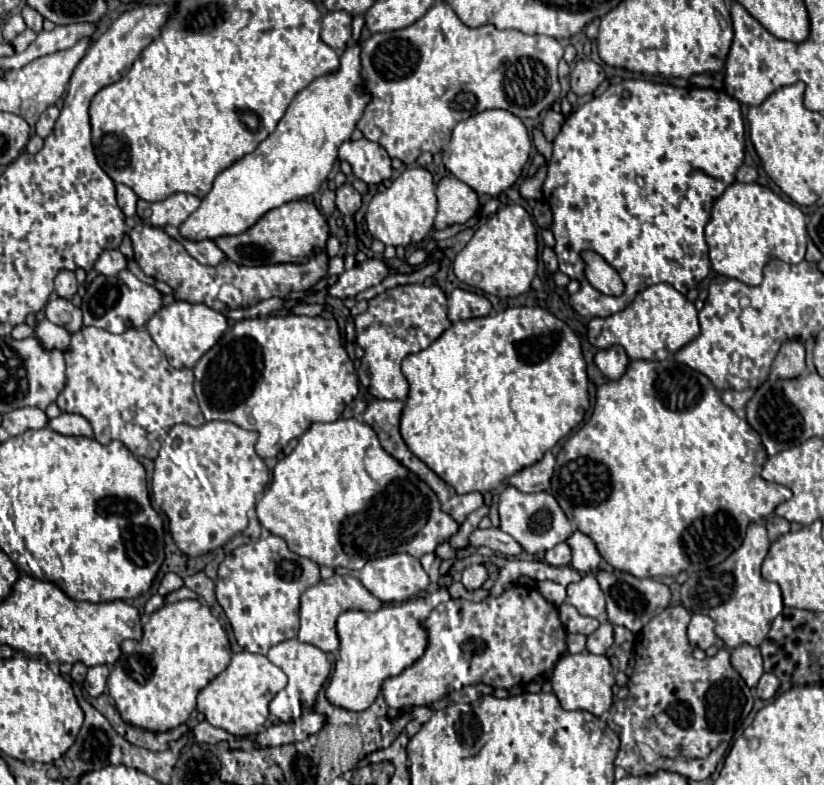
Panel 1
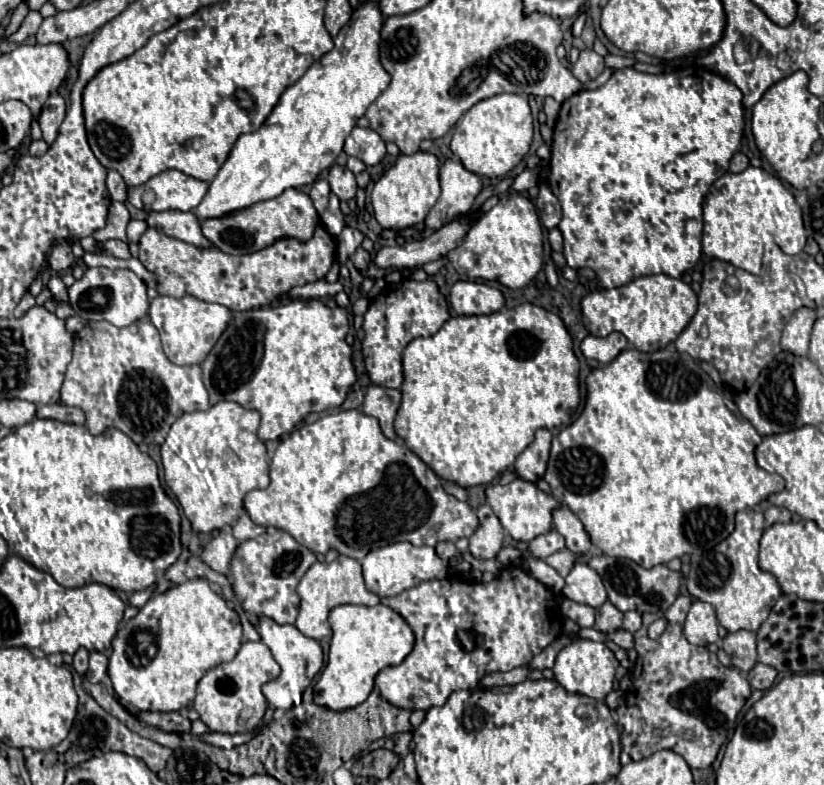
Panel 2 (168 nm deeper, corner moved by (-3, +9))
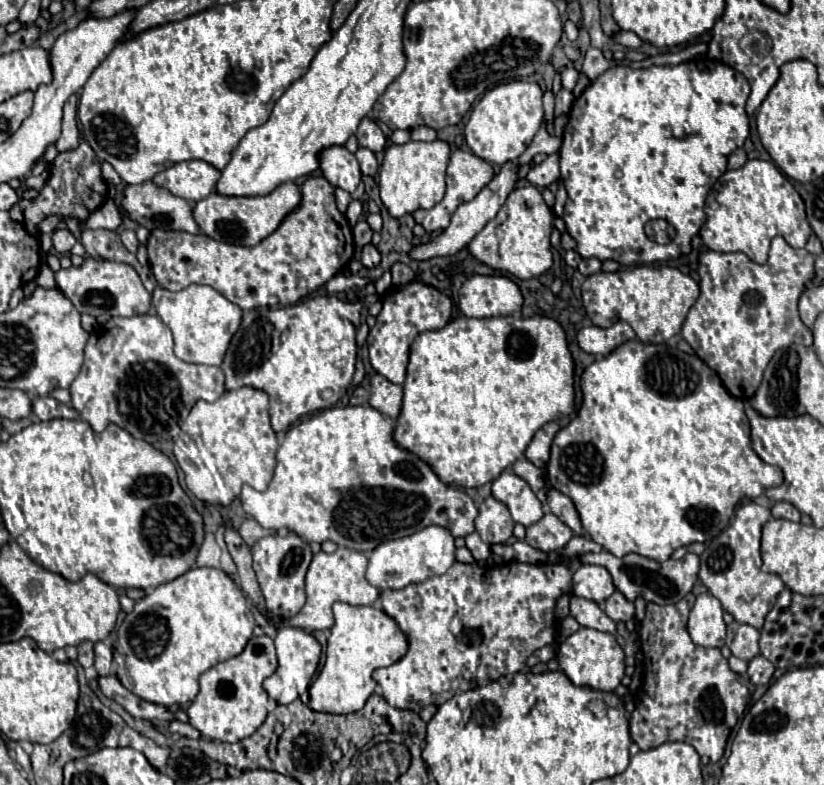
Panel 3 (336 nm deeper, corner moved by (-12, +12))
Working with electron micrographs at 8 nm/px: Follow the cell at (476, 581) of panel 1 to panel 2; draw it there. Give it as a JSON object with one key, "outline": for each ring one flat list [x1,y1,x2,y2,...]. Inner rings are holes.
{"outline":[[483,504,477,508,479,516,479,530,469,538,469,552,477,560,489,560,495,558,497,552,503,546,503,528,499,518,489,510,489,504]]}

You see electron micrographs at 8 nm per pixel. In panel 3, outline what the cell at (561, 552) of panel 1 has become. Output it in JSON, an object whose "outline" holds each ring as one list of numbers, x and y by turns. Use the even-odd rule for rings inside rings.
{"outline":[[546,513,538,523,530,525,526,529,526,543,532,545,534,549,540,549,544,553,550,553,550,551,558,551,562,549,570,537,574,533,570,531,570,527,566,527,566,523,562,523,556,515,552,513]]}

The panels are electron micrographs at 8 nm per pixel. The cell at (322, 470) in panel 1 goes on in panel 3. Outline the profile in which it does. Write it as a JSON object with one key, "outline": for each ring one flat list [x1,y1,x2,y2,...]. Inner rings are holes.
{"outline":[[348,405,348,407,324,409,324,411,316,413,316,415,312,415,310,419,306,419,306,421,302,421,302,423,290,427,290,429,286,431,284,443,280,445,280,449,278,449,278,453,276,453,278,465,276,465,276,471,274,471,274,477,272,477,268,489,266,489,266,491,256,491,256,489,252,489,250,485,242,487,240,501,242,501,244,511,246,511,250,517,254,517,258,523,262,523,262,527,266,527,266,529,280,529,280,527,286,527,286,529,294,531,296,535,300,535,300,537,306,539,306,541,316,541,316,543,334,541,334,543,340,545,340,547,356,549,356,551,362,551,362,553,370,553,370,551,372,551,374,547,378,547,382,541,390,541,390,539,400,539,400,537,412,535,412,533,416,533,416,531,420,531,420,529,424,529,424,527,428,527,428,525,442,525,442,527,446,527,454,537,466,537,466,535,470,535,470,533,474,531,474,519,476,519,476,515,478,515,478,509,476,509,474,501,472,501,462,489,450,489,446,483,442,483,442,481,438,479,438,475,430,469,428,463,424,463,422,459,418,459,418,457,412,455,410,451,400,449,400,447,396,445,394,437,392,437,392,429,394,429,394,421,392,421,388,415,376,411,376,409,370,407,370,405,360,405,360,407]]}

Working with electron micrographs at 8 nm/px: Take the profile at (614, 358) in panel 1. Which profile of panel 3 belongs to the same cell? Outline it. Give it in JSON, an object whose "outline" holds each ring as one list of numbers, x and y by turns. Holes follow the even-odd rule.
{"outline":[[614,323,608,329,602,327,582,327,578,331,578,345,582,351,592,355,608,355,614,347,622,345,624,341,636,339,632,327,628,323]]}

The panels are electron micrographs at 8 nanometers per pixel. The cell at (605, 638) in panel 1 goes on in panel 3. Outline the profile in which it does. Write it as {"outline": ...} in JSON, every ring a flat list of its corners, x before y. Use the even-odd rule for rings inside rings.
{"outline":[[614,591,614,595,610,595,610,599,606,599,606,609,604,611,616,623,634,619,634,603,628,601,620,591]]}

